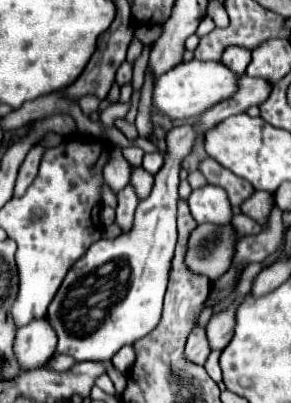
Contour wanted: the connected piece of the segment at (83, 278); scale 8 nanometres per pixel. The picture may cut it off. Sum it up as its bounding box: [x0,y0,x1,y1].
[47,75,273,361]

